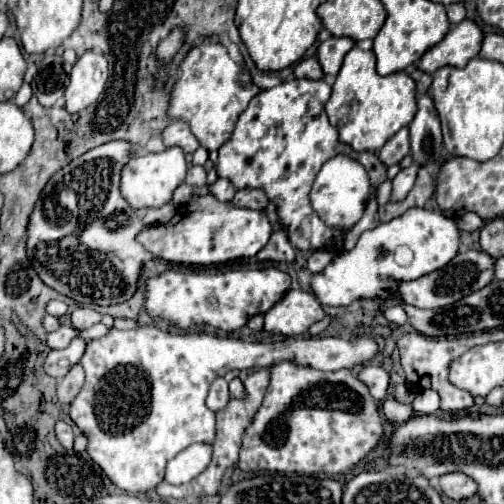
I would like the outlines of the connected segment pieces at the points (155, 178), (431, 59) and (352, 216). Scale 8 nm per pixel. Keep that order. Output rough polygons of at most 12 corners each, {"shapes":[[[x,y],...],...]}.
{"shapes":[[[180,148],[134,154],[122,174],[132,208],[160,208],[184,182]],[[472,20],[456,24],[418,68],[464,68],[478,56],[484,34]],[[344,154],[322,166],[312,208],[332,228],[362,218],[368,186]]]}

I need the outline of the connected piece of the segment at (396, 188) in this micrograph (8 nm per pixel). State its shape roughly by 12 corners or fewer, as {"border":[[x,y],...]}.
{"border":[[416,164],[392,180],[392,202],[402,202],[416,182]]}

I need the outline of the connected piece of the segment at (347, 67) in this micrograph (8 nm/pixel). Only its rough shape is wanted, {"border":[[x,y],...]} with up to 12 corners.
{"border":[[354,46],[326,104],[340,140],[378,152],[417,111],[406,72]]}

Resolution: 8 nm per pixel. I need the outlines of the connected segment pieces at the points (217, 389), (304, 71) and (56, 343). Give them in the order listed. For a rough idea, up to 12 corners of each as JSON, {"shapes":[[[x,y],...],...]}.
{"shapes":[[[216,378],[210,386],[206,406],[214,412],[230,402],[228,382]],[[302,60],[294,68],[296,78],[324,78],[318,60]],[[72,326],[50,332],[50,348],[66,348],[80,332]]]}

